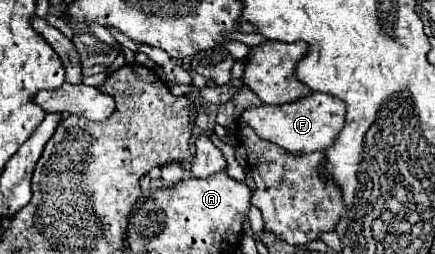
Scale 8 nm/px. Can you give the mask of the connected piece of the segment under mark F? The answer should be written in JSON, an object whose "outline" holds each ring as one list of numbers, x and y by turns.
{"outline":[[315,92,287,106,261,104,257,108,247,108,243,112,243,118,247,124,251,124,251,128,255,128,255,132,261,138,271,140,273,144,285,148,291,154,301,154,301,152,325,152,329,146,333,146,339,132,345,128,345,114,347,104,343,100]]}

